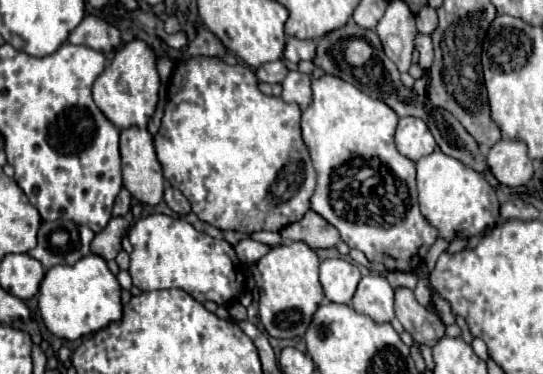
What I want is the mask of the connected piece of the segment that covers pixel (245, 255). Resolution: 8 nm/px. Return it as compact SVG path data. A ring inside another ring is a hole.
M246 238L246 240L240 240L240 242L234 246L234 250L236 250L240 262L244 262L244 264L252 264L252 262L258 262L258 260L270 250L270 246Z

